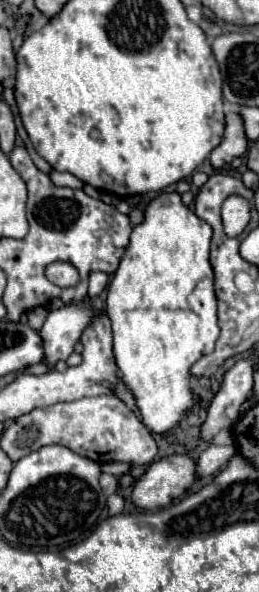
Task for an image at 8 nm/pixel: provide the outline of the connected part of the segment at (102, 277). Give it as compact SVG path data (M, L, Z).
M94 272L90 274L90 284L88 284L88 296L98 296L108 284L108 276L104 272Z

